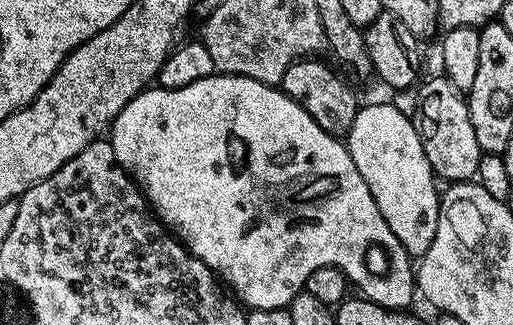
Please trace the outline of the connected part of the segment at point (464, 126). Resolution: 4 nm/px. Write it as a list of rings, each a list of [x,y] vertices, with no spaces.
[[[437,75],[431,81],[423,80],[418,88],[418,106],[412,116],[417,125],[420,141],[431,164],[434,176],[442,176],[448,182],[473,182],[478,175],[483,152],[476,143],[476,131],[472,131],[470,106],[451,81]]]

